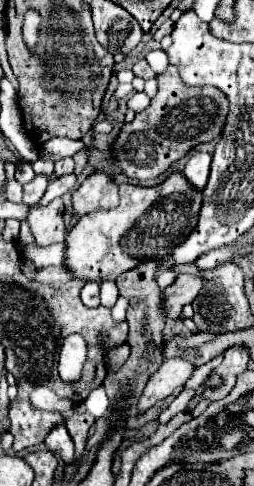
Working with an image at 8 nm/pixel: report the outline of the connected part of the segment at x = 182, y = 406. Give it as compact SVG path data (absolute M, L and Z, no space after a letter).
M196 388L196 390L184 390L184 392L180 392L180 394L172 400L172 404L170 404L166 410L162 410L162 414L158 416L158 422L160 422L160 424L166 424L174 414L186 410L188 398L192 398L192 394L196 394L196 392L198 392L198 388Z

